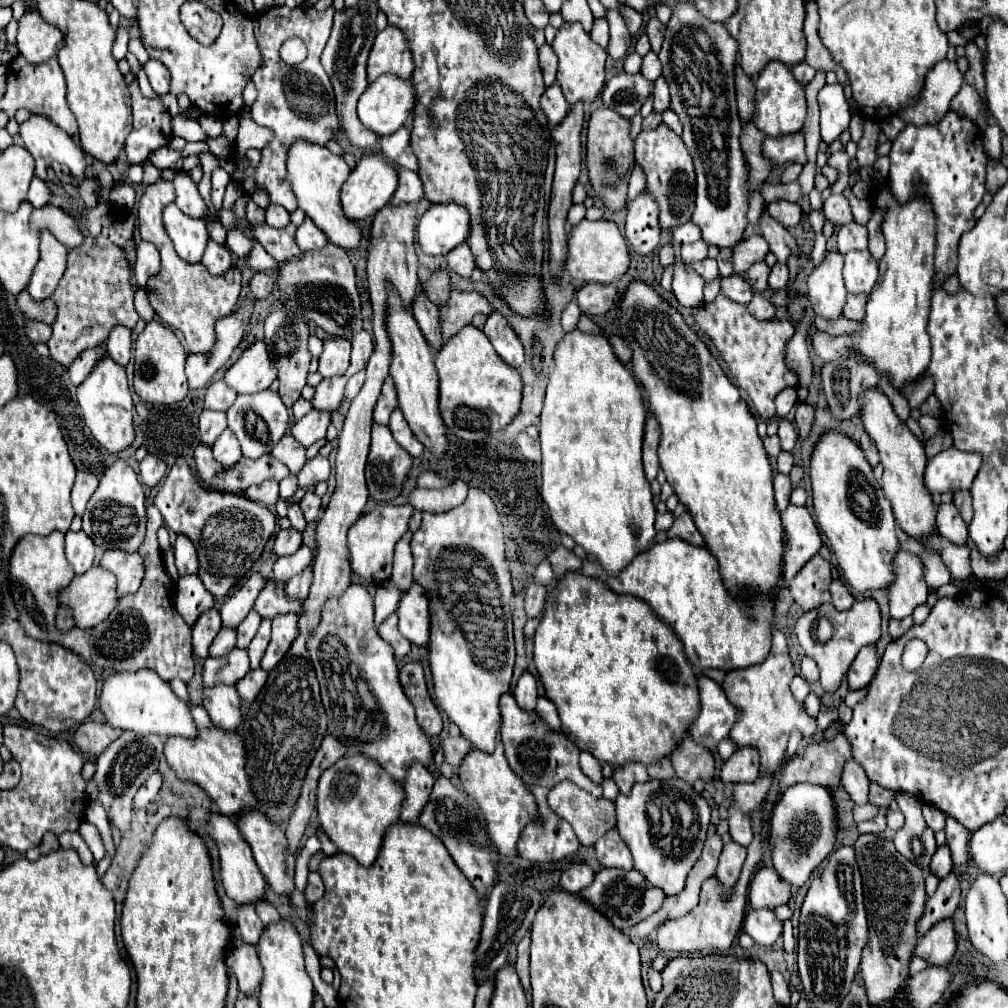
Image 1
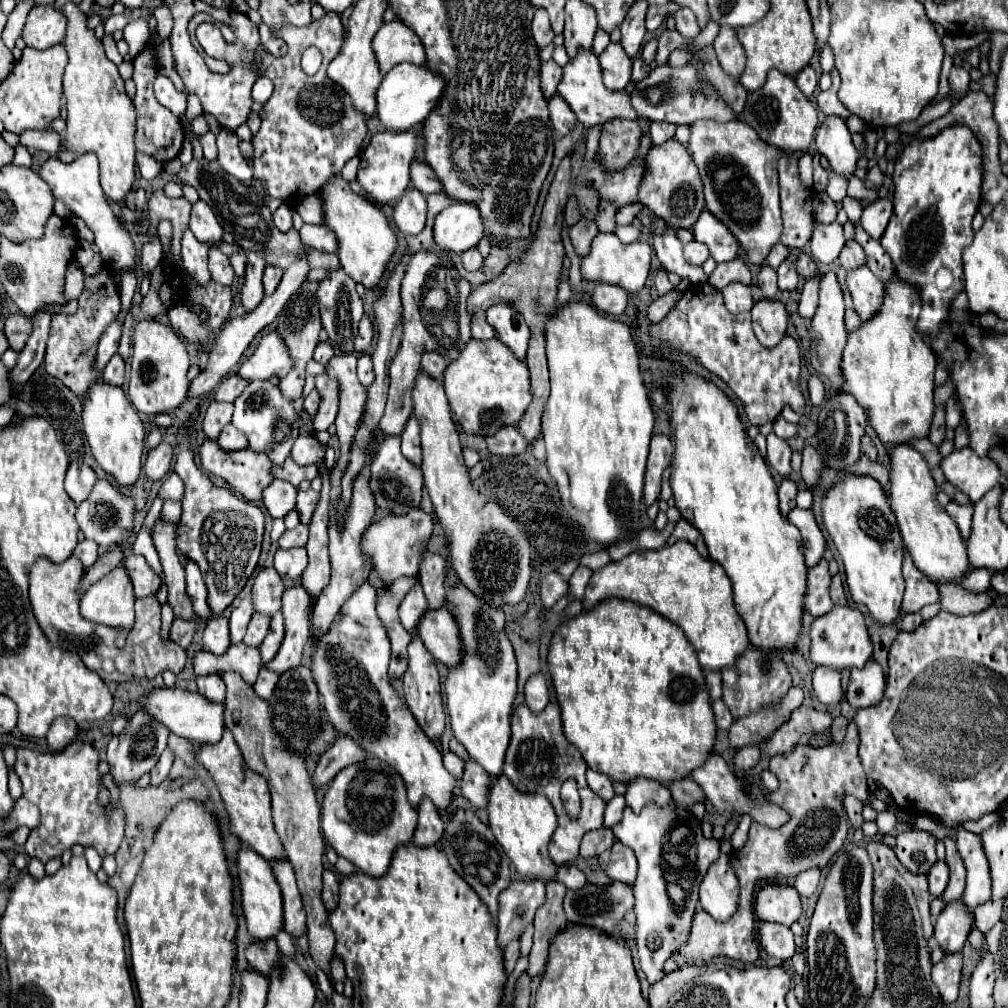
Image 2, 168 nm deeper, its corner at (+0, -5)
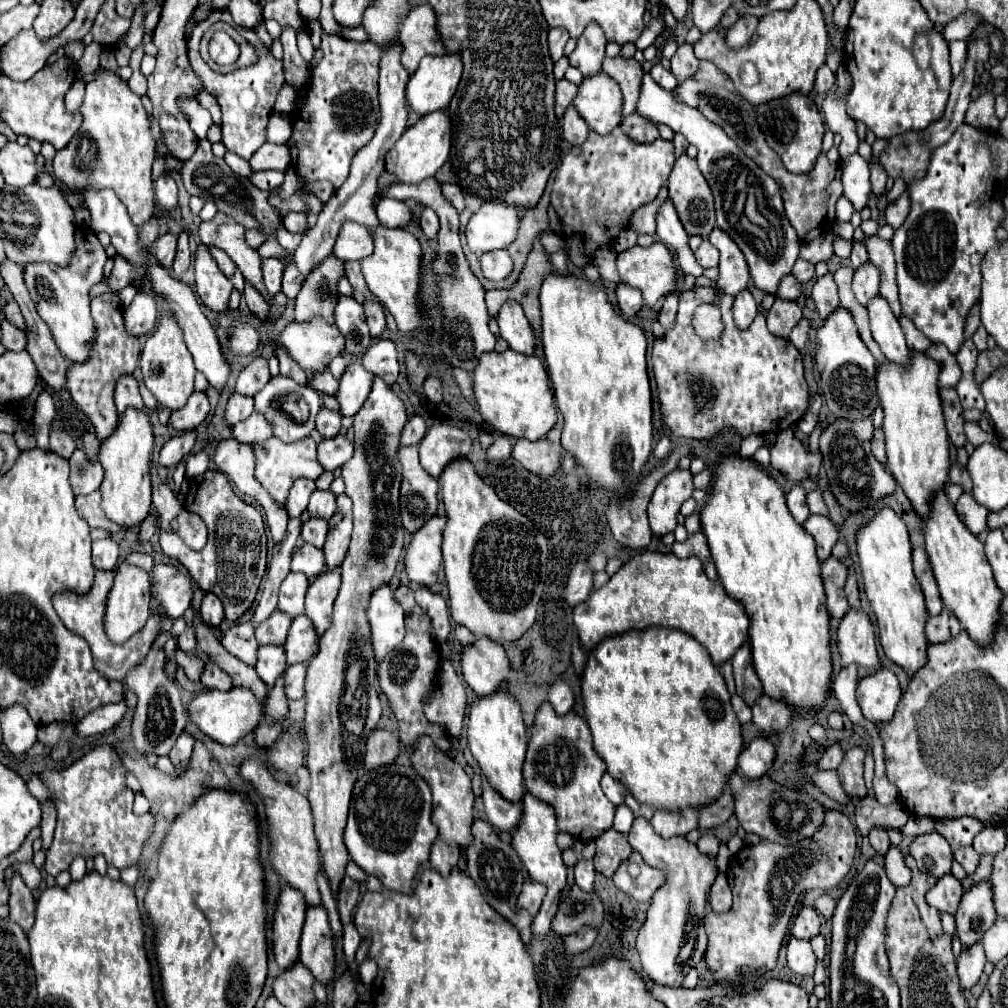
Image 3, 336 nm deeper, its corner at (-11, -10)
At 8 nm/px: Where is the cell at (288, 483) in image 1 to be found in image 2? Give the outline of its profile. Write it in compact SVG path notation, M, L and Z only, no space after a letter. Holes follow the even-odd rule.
M252 381L252 383L240 393L240 397L234 401L234 407L236 407L236 409L234 409L234 419L232 419L232 423L246 433L248 445L254 447L256 451L266 451L268 457L272 459L272 463L282 463L282 461L286 459L286 455L290 453L292 441L298 437L300 427L302 427L302 423L300 423L300 413L296 411L294 401L286 399L286 397L282 395L282 391L278 389L278 385L274 385L274 383L270 383L270 381ZM258 391L264 391L264 397L266 397L266 401L264 401L262 407L254 407L254 403L252 403L252 399L254 399L254 395L256 395ZM280 421L288 421L288 423L290 423L290 431L288 431L288 435L284 435L284 439L278 441L278 437L276 437L276 423L280 423Z

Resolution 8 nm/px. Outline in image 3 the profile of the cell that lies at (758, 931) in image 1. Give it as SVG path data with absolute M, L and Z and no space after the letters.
M795 936L789 938L787 942L787 966L801 974L801 976L811 976L815 970L815 954L811 950L809 940L797 940Z

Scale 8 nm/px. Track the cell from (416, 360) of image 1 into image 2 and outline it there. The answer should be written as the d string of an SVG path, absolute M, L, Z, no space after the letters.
M418 373L416 387L412 391L412 403L414 417L420 423L424 485L430 493L438 523L444 529L450 567L454 569L458 581L490 607L502 609L506 605L518 605L528 593L532 575L530 541L526 533L504 515L496 501L490 501L484 493L472 487L444 387L424 373Z

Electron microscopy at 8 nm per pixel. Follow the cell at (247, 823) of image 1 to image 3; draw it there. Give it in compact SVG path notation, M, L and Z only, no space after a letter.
M309 906L299 944L299 960L323 984L333 978L333 966L335 966L335 946L333 946L333 936L329 934L331 930L325 908Z

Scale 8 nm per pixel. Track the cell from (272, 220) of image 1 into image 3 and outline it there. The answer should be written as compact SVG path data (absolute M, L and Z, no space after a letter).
M289 212L283 220L283 226L289 230L289 232L299 232L303 234L307 230L307 216L303 212Z

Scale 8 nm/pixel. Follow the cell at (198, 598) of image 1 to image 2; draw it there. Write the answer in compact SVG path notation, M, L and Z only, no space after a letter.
M194 617L194 621L184 621L184 619L174 619L172 623L172 629L170 629L170 639L174 643L178 643L180 647L188 647L190 645L190 639L198 627L198 617Z

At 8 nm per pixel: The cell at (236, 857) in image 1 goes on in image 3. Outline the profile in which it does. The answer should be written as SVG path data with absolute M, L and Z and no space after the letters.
M283 884L273 914L273 956L281 970L289 968L299 954L299 938L307 902L295 888Z

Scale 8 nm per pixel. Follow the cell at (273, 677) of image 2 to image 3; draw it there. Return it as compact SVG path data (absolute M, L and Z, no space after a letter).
M293 664L285 672L285 694L289 700L299 700L305 692L303 680L305 680L307 664Z

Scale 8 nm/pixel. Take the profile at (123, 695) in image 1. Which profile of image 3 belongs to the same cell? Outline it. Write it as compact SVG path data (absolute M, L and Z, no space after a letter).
M231 688L227 692L219 692L219 690L205 690L205 692L197 692L193 696L193 700L187 704L187 716L189 720L209 738L213 738L219 744L231 746L235 744L239 738L251 734L259 722L263 720L263 706L255 700L253 692L249 688Z

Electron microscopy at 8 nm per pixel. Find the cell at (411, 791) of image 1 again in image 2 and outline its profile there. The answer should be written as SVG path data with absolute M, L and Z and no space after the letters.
M428 799L422 801L422 807L418 807L418 827L414 833L414 845L418 847L430 847L436 845L440 841L440 837L444 835L444 825L442 819L438 815L438 811L434 811L434 805L430 805Z

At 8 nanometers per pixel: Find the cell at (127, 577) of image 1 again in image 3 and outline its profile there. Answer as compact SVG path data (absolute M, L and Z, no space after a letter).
M157 564L151 572L151 600L171 618L183 616L191 604L191 582L169 564Z

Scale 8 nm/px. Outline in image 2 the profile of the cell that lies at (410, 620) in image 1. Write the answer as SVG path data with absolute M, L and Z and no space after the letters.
M446 607L438 611L430 609L422 617L416 635L424 641L434 659L444 663L446 667L456 667L462 661L462 635L454 615L450 615Z

